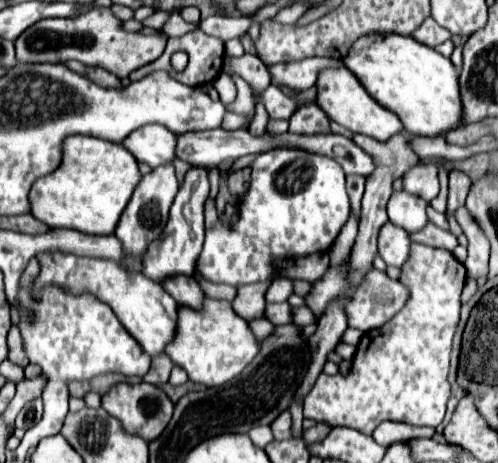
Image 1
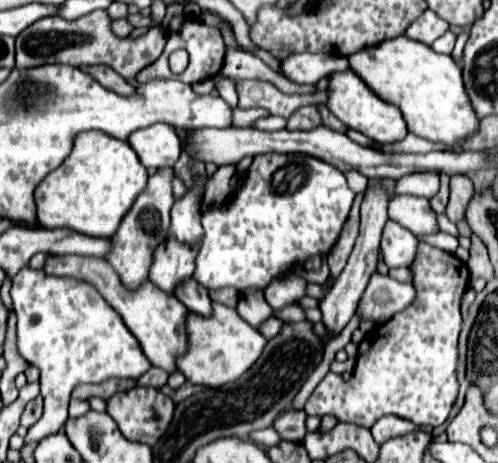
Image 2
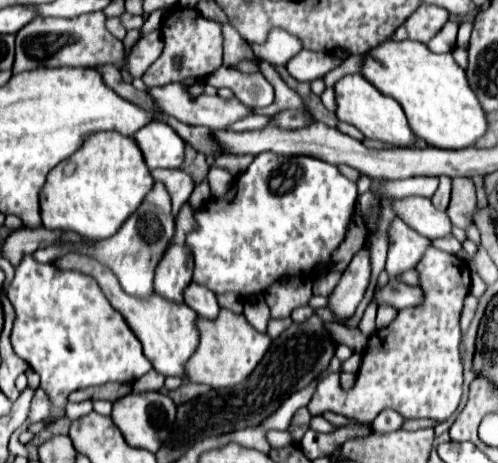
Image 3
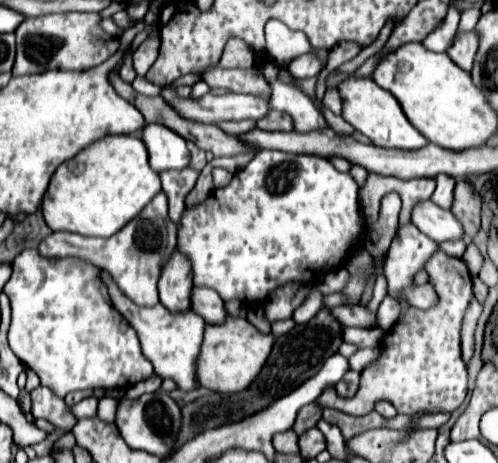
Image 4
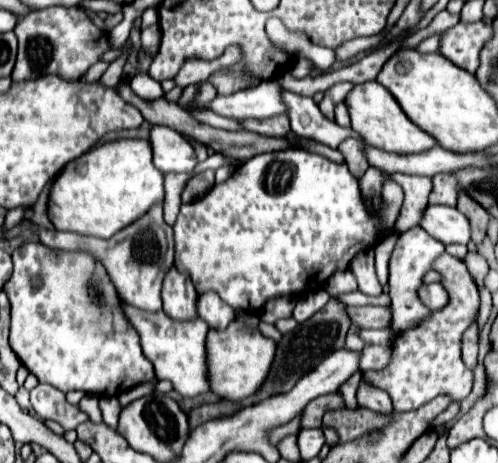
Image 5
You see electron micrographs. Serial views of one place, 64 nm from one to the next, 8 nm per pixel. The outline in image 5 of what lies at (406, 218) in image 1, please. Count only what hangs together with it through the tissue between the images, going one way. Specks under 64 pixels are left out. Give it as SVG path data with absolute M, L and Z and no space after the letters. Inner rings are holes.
M432 206L422 214L420 228L424 228L432 238L442 244L468 244L470 242L470 224L464 214L450 206Z

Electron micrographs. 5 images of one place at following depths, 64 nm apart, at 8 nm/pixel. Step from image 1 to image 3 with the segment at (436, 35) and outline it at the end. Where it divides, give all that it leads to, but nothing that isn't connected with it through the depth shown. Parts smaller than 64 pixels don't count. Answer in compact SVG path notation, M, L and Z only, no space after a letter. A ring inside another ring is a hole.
M422 4L392 36L392 40L416 40L416 42L430 42L442 26L448 22L448 12L438 6Z

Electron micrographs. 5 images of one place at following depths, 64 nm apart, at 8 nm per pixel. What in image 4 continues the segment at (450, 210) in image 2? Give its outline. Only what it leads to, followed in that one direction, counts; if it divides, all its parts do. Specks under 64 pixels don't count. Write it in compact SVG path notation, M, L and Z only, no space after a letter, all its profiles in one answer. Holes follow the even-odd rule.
M464 178L458 180L454 188L454 204L450 212L460 220L468 236L474 236L480 228L480 206L482 200L476 196L476 192L472 192L472 184L468 184L468 180Z

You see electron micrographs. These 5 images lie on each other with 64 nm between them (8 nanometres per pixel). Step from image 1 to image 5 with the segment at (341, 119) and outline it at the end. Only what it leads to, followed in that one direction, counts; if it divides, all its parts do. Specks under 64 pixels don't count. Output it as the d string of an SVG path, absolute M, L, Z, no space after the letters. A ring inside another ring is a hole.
M374 80L364 82L364 84L354 84L354 88L348 92L348 96L346 96L344 102L348 106L350 126L370 146L376 146L376 148L386 150L386 152L396 152L396 154L418 154L418 152L430 150L432 146L438 144L430 134L426 134L424 130L420 130L404 114L404 110L396 102L396 98L388 90L384 90L384 86L380 86Z

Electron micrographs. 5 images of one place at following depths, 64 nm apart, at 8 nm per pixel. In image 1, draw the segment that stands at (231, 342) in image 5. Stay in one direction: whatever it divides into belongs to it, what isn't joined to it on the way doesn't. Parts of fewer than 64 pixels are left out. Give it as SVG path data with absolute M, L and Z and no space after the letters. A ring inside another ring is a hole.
M204 300L204 312L192 312L192 308L180 306L176 336L168 344L166 354L174 364L188 372L192 382L204 386L220 386L238 376L258 354L258 340L250 332L248 322L240 318L226 300Z

